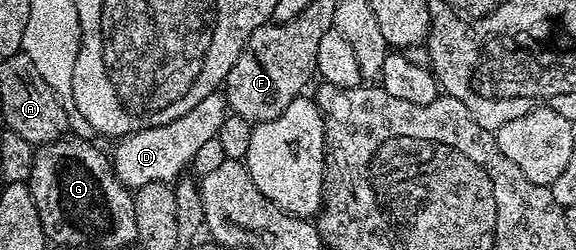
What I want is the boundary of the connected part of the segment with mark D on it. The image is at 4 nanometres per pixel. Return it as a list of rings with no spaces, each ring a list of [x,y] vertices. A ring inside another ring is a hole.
[[[215,93],[204,97],[200,105],[188,109],[184,117],[168,121],[168,125],[156,125],[140,129],[131,135],[121,136],[112,150],[112,164],[118,180],[128,188],[137,189],[149,183],[170,183],[183,174],[182,171],[209,143],[218,138],[218,130],[228,114],[225,94]]]

